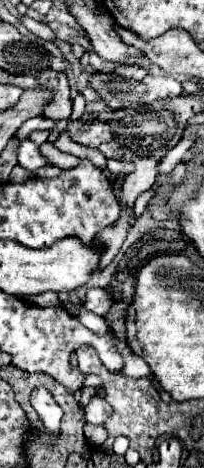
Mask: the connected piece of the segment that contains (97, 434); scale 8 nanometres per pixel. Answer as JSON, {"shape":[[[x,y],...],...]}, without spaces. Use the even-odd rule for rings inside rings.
{"shape":[[[85,425],[85,437],[87,437],[87,441],[89,441],[89,445],[93,445],[93,447],[101,447],[103,443],[105,443],[105,439],[107,439],[107,429],[103,427],[103,425]]]}

